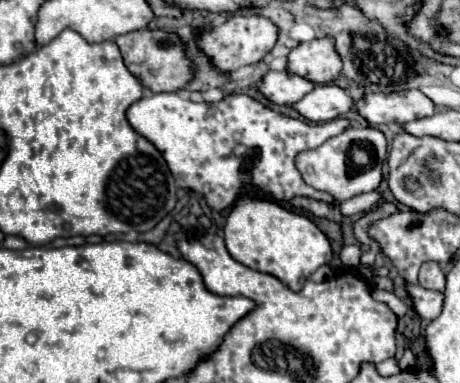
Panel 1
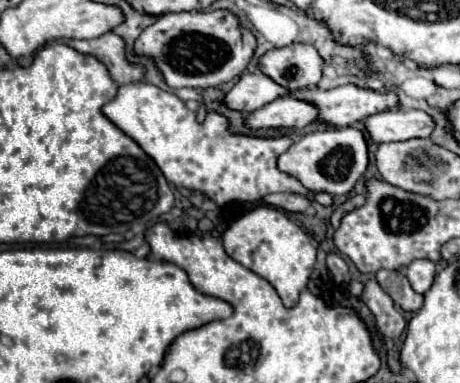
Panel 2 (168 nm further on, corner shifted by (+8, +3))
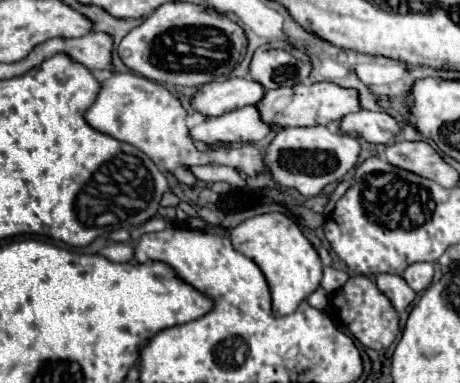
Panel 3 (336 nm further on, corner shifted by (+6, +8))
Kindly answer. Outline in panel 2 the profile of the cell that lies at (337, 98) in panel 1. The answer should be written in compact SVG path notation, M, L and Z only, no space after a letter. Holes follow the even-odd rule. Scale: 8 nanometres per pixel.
M278 97L276 101L256 109L244 119L244 125L252 131L258 129L302 129L316 121L318 109L306 101L292 97Z

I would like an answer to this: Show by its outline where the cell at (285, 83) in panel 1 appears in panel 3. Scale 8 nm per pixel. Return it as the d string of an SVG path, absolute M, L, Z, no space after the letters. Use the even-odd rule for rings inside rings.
M226 78L220 84L214 82L198 88L198 94L194 96L192 106L202 116L222 116L226 112L250 106L250 104L258 104L264 94L266 94L266 88L256 80Z

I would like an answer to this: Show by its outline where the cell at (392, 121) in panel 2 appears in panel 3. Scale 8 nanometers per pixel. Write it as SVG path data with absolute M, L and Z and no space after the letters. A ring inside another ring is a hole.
M358 110L340 120L340 128L346 134L358 134L372 144L388 144L394 136L402 132L400 124L388 112Z

